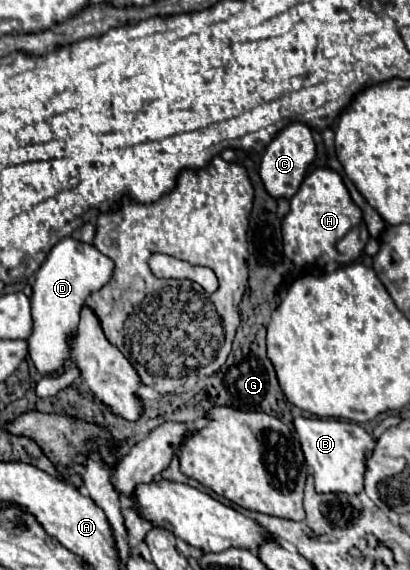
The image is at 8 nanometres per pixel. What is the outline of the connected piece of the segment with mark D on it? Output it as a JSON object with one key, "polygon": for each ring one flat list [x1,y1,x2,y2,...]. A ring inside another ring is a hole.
{"polygon":[[67,236,51,248,47,260,35,274,31,296,33,332,31,338,27,338,29,356,33,358,33,364,41,374,53,374,69,358,67,336,75,334,77,330,75,326,79,324,79,310,91,292,97,292,109,282,111,274,113,262,105,254,99,254,93,244]]}

